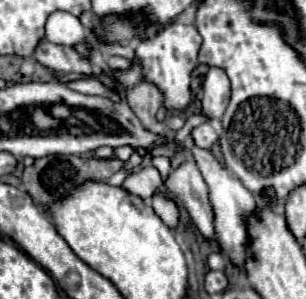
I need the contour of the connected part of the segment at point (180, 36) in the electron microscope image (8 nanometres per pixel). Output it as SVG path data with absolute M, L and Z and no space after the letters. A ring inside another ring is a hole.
M182 23L168 25L158 35L148 37L146 41L138 43L136 53L140 57L140 63L134 63L134 67L128 71L114 73L112 77L118 83L122 83L124 89L130 89L138 81L142 81L142 77L146 77L146 79L154 81L158 85L158 89L164 93L164 107L166 109L184 109L192 99L190 73L198 65L200 45L202 45L202 37L194 25L182 25Z

